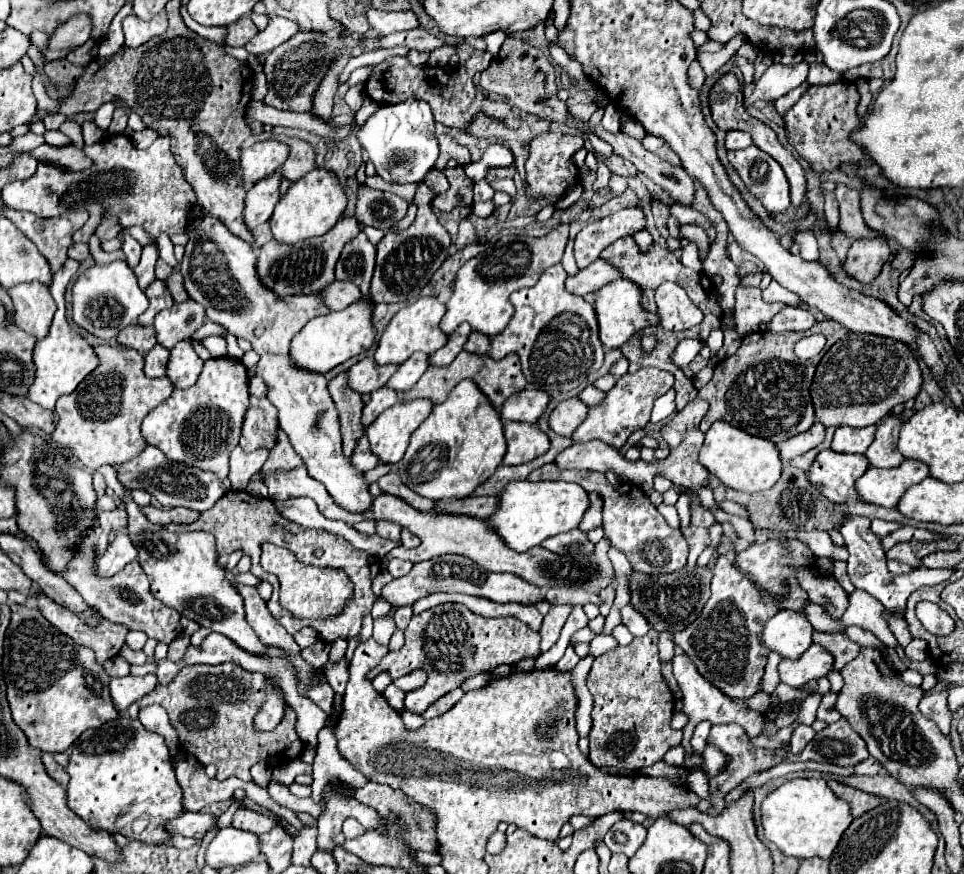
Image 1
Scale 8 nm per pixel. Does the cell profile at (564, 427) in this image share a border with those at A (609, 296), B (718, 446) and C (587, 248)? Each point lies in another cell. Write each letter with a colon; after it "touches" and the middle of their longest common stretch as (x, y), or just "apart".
A: apart
B: apart
C: apart

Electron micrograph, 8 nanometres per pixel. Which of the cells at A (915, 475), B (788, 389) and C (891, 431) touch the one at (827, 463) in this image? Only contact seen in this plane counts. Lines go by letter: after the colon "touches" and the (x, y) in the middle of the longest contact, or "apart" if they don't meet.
A: touches (856, 482)
B: apart
C: touches (867, 459)

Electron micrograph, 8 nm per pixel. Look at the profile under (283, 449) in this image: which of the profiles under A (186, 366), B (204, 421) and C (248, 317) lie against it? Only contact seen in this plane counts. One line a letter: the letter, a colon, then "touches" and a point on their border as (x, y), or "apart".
A: apart
B: apart
C: touches (291, 445)

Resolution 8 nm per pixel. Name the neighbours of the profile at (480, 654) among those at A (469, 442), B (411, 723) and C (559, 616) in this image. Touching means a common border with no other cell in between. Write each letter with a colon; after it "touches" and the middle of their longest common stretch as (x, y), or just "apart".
A: apart
B: touches (412, 711)
C: touches (539, 642)

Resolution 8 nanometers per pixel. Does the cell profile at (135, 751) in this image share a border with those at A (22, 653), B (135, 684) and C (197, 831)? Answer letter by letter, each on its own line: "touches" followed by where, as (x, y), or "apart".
A: touches (91, 728)
B: touches (128, 708)
C: touches (172, 820)

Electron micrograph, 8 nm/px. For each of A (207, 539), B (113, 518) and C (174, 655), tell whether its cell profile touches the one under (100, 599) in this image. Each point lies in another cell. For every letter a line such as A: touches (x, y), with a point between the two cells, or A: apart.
A: touches (152, 592)
B: touches (95, 543)
C: touches (175, 638)

